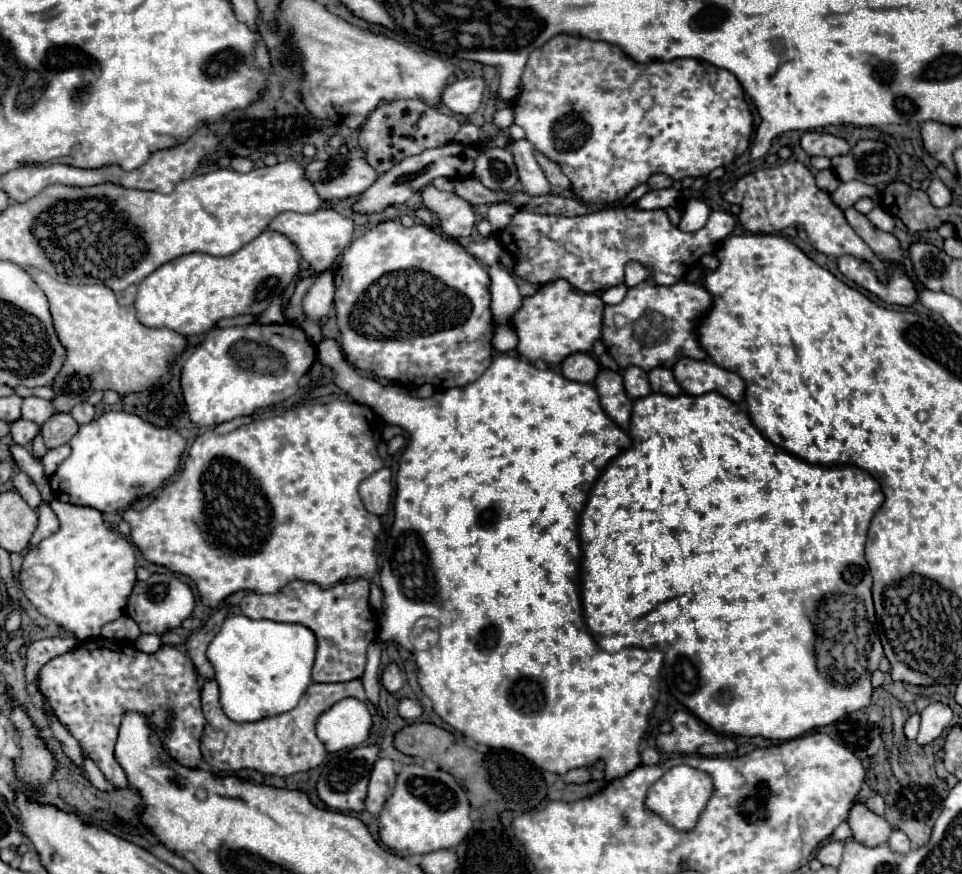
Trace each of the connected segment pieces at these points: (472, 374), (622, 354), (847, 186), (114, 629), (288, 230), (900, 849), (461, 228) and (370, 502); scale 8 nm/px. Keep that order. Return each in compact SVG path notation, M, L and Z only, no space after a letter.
M387 220L369 228L343 252L335 270L335 284L341 350L347 362L359 370L395 380L407 388L433 384L435 390L447 390L475 382L493 362L495 350L491 338L495 322L491 314L489 274L459 242L425 224L405 228L399 220Z
M641 282L629 288L625 300L615 306L605 306L603 316L603 344L607 352L617 362L621 370L627 366L639 366L643 370L653 370L655 366L673 368L679 358L705 360L707 352L699 344L697 322L713 304L713 296L699 284L677 282L673 286L657 286L651 282Z
M845 182L845 184L839 184L839 188L831 194L833 202L845 210L845 208L851 208L859 198L871 198L875 204L881 202L881 196L879 196L879 190L875 186L867 186L863 182Z
M119 618L115 622L109 622L103 626L101 636L103 638L117 638L117 640L137 640L139 638L139 626L131 618Z
M325 208L313 214L297 214L297 212L283 212L279 214L271 224L271 230L285 234L295 246L305 262L313 268L313 276L319 276L335 266L335 260L341 256L341 252L351 244L355 224L351 218L345 218L337 214L333 208Z
M893 830L893 834L889 836L889 846L895 854L907 854L911 850L909 838L901 830Z
M433 184L423 188L423 204L441 220L441 230L451 238L469 238L475 214L469 202L453 192L441 192Z
M381 468L379 472L371 474L369 478L365 478L359 484L359 496L361 496L365 508L371 514L383 516L387 512L389 502L391 502L391 492L393 492L391 480L391 470L389 468Z

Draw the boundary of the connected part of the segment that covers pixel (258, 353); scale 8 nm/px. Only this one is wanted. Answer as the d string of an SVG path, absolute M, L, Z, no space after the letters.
M271 324L271 326L233 326L233 328L213 328L205 342L185 360L181 368L181 392L185 398L185 406L189 418L195 426L213 428L221 422L227 422L237 416L247 416L257 412L257 408L273 406L289 396L293 396L299 388L299 378L311 368L317 360L317 348L305 336L305 332L295 324Z

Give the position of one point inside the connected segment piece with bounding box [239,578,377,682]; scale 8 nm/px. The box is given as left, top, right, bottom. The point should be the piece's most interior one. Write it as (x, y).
(340, 617)

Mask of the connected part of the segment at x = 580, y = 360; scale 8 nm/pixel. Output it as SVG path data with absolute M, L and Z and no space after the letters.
M571 354L569 358L563 360L561 364L561 374L567 380L575 380L575 382L587 382L593 384L597 374L599 374L599 362L591 356L591 354Z

